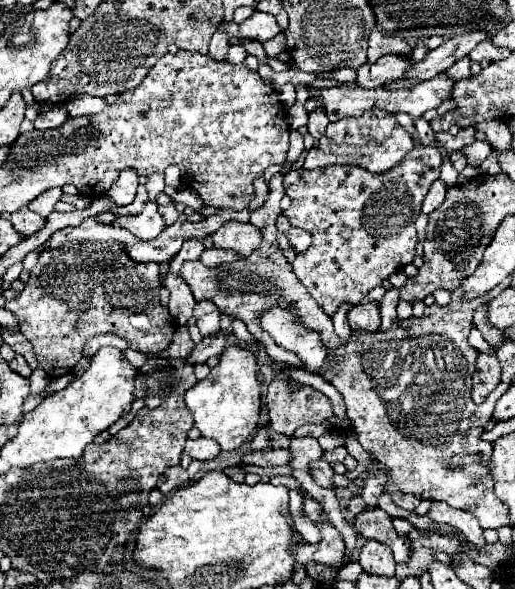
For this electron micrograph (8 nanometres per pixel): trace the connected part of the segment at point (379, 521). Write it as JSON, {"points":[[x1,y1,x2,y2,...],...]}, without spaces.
{"points":[[365,510,353,518,353,526,357,534,361,534,367,540,377,540,381,544,387,544,393,550,395,562,407,560,411,556,409,540,405,536,399,536,393,528,393,518,383,510]]}

